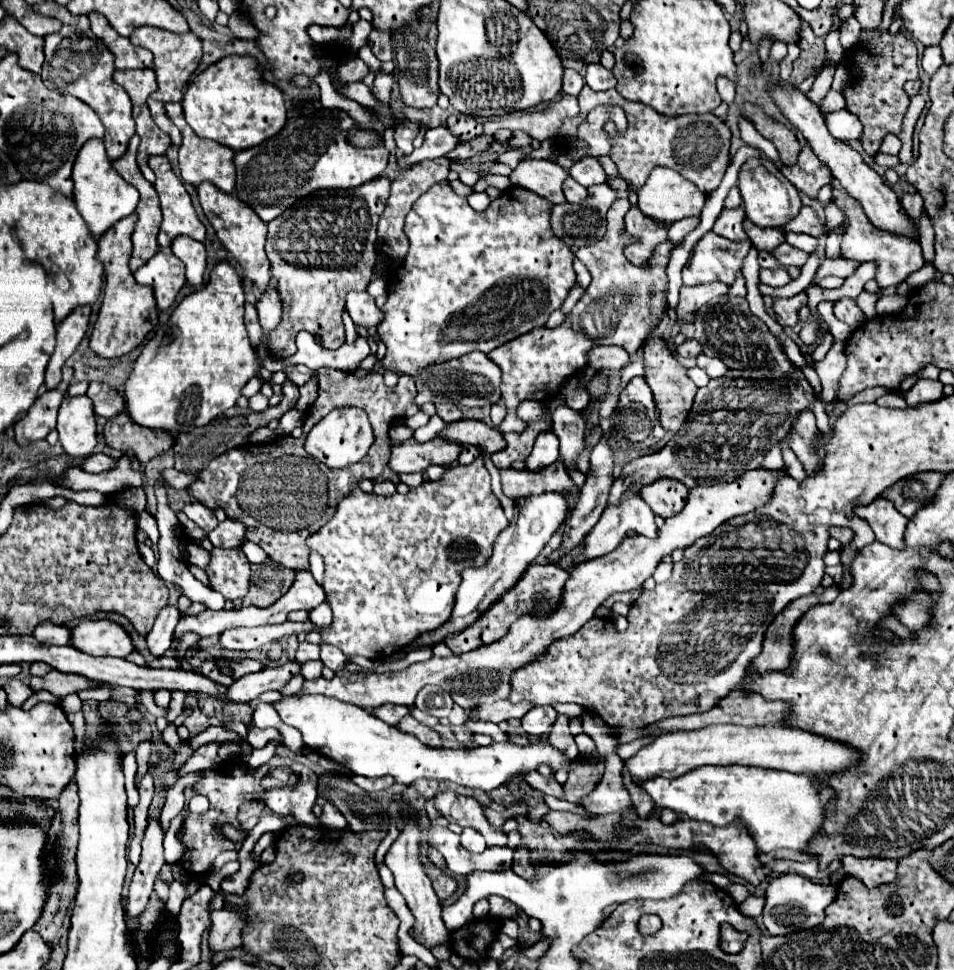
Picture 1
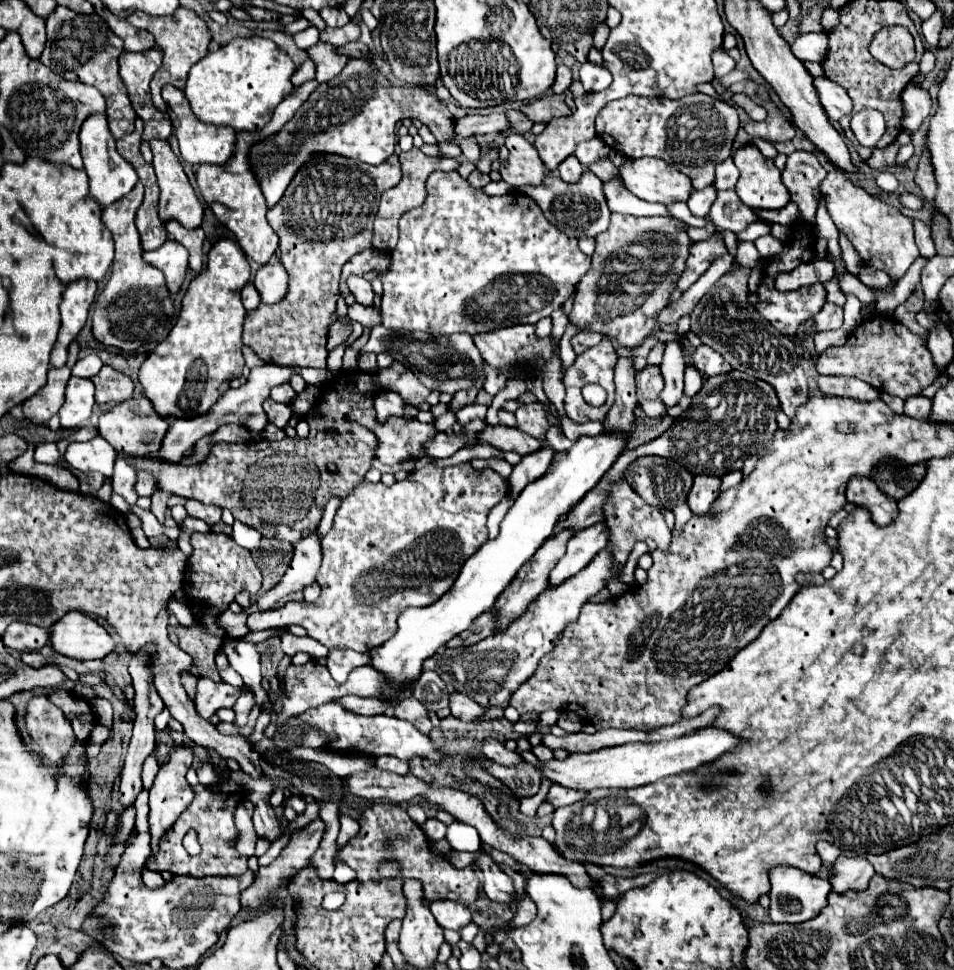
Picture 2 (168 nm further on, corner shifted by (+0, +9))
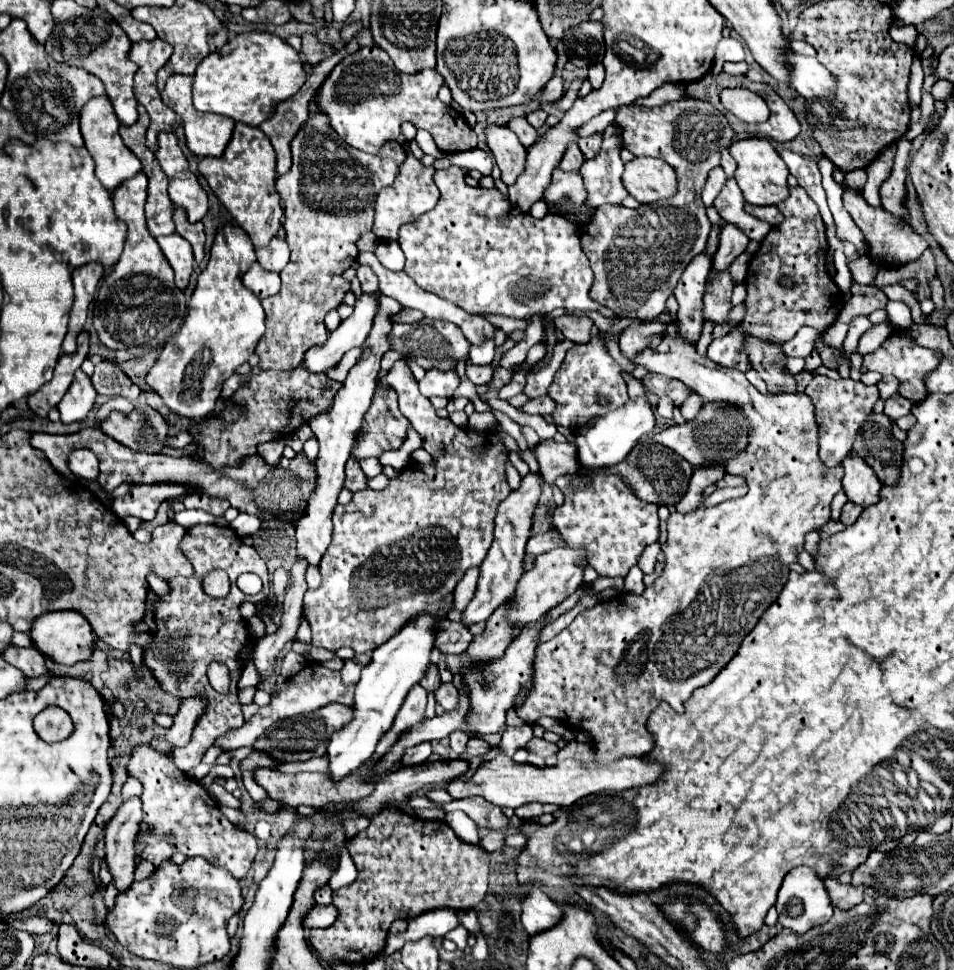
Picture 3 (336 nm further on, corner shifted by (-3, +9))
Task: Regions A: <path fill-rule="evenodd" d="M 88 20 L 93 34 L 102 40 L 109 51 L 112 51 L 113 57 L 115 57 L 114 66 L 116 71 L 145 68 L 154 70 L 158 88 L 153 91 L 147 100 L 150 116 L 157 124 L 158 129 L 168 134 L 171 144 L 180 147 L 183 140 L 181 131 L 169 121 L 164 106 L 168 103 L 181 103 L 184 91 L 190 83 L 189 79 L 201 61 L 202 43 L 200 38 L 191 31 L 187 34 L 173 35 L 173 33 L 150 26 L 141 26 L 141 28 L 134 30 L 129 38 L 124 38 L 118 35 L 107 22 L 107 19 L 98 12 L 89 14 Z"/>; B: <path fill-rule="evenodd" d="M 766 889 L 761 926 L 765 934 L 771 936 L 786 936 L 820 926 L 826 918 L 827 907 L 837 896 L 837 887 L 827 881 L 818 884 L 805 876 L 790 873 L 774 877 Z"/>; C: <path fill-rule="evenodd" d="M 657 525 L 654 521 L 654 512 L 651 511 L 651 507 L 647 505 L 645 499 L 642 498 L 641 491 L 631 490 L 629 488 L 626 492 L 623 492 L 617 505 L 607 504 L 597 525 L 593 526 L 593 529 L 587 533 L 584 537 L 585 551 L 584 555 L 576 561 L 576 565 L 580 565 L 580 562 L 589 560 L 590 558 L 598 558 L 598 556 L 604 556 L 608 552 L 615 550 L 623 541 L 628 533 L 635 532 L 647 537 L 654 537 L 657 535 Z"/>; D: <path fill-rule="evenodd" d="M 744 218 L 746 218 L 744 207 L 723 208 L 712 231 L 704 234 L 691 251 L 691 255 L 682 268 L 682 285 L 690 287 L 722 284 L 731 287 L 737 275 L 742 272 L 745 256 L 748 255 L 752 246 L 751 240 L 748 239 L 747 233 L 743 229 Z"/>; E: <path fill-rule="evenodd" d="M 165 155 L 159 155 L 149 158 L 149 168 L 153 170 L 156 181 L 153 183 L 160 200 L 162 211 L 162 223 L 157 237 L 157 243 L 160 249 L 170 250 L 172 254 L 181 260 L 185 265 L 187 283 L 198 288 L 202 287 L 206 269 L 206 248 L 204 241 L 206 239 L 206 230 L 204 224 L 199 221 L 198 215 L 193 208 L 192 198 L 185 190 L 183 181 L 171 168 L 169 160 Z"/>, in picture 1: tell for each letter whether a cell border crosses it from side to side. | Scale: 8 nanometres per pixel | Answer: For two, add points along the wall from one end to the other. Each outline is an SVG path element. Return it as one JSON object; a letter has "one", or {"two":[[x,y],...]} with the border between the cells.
{"A":{"two":[[129,38],[134,45],[143,46],[152,54],[152,67]]},"B":"one","C":"one","D":{"two":[[711,231],[732,240],[748,239]]},"E":{"two":[[203,243],[192,237],[179,235],[170,244],[169,249]]}}

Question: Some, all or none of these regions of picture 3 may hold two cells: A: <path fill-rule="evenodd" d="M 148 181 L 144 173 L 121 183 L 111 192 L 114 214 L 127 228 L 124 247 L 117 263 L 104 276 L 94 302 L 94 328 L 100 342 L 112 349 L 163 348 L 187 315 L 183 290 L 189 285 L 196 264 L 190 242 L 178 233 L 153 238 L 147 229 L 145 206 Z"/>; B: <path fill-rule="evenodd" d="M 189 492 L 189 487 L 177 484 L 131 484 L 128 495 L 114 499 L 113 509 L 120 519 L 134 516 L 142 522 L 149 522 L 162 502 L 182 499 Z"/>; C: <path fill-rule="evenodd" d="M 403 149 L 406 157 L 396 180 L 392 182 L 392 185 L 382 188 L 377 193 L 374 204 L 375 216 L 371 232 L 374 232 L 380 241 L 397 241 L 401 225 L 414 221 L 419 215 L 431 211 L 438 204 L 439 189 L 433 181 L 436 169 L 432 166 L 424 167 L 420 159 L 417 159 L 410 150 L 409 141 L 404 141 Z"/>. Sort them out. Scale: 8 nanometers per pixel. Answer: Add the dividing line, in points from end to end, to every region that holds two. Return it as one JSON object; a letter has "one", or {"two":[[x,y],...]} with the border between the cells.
{"A":{"two":[[155,238],[163,257],[172,269],[174,284],[182,290]]},"B":"one","C":"one"}

